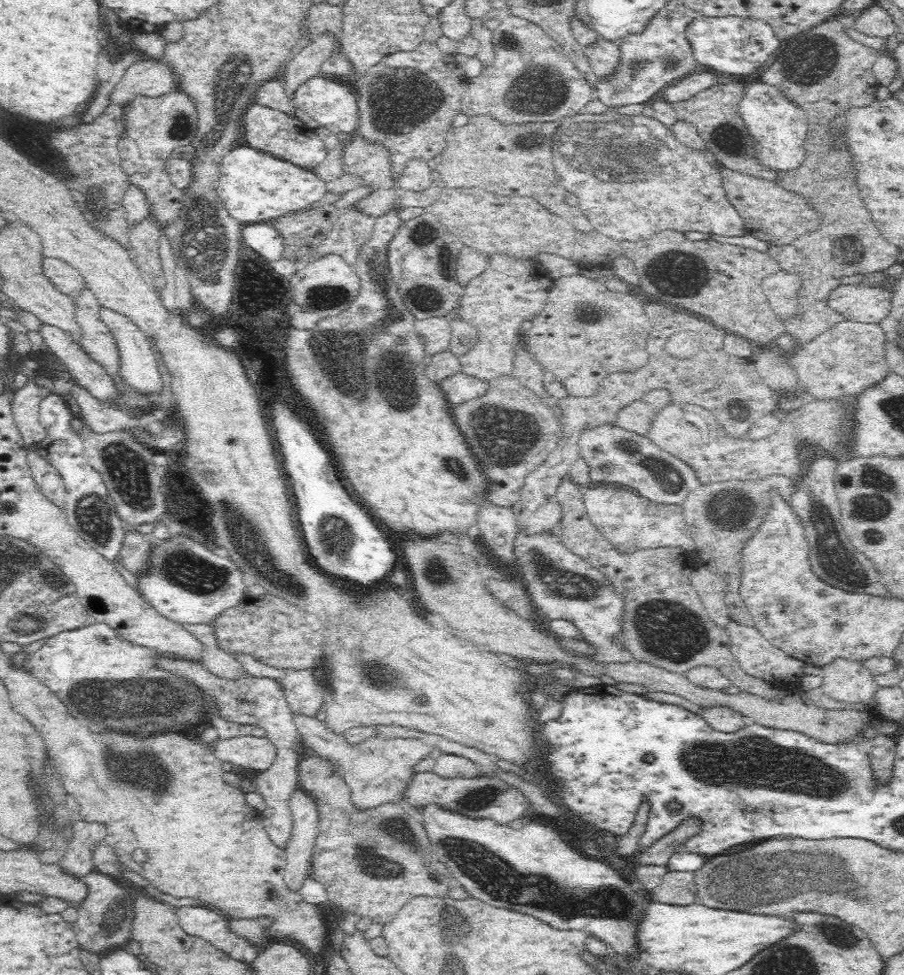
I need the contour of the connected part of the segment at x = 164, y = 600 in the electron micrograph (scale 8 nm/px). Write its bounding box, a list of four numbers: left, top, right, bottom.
[134,534,250,624]

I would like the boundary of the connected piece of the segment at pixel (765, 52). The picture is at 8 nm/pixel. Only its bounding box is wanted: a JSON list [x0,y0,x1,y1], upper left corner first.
[687,14,782,76]

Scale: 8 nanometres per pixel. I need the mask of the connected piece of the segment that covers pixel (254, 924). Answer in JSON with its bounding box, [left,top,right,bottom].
[226,915,273,951]

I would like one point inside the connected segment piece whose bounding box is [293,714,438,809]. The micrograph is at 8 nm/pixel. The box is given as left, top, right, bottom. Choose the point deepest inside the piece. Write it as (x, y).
(376, 770)

